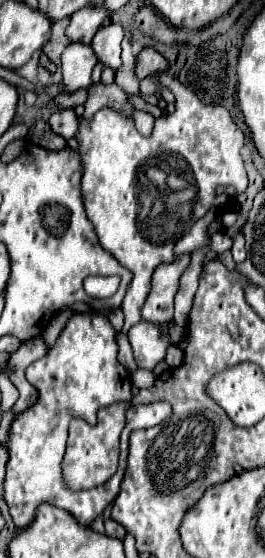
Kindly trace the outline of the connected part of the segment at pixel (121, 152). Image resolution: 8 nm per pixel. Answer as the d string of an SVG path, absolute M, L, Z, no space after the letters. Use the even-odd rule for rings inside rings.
M153 74L151 78L141 80L141 92L143 94L155 94L157 84L167 86L173 90L177 98L175 114L161 116L155 120L151 136L141 136L133 122L123 120L115 112L99 110L95 118L81 120L77 130L77 154L81 160L81 194L83 204L89 222L95 228L95 234L101 242L101 246L111 252L125 268L133 272L131 286L127 290L127 296L123 300L123 314L125 324L123 330L127 332L133 324L141 322L139 308L149 292L151 274L159 264L173 262L173 248L175 242L189 232L189 228L203 218L213 204L213 194L217 186L233 186L237 192L243 192L247 188L247 174L241 160L241 148L243 148L243 132L237 128L237 124L231 120L231 114L223 106L209 106L203 104L195 92L181 86L177 80L173 80L169 74Z

